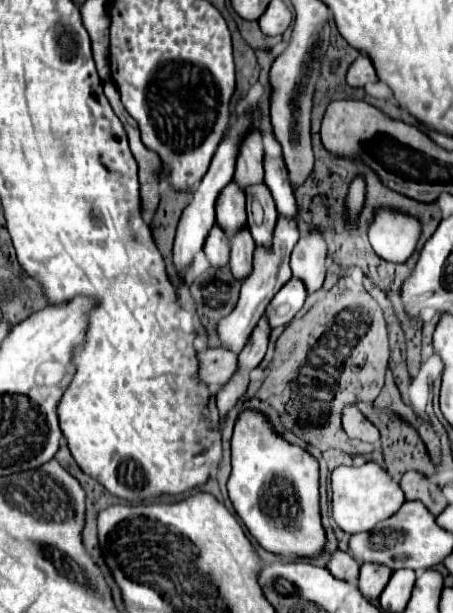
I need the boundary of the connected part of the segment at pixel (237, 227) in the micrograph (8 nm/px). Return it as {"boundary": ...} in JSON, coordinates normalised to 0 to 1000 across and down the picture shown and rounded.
{"boundary":[[[514,295],[479,321],[475,357],[479,357],[479,367],[506,387],[514,387],[519,380],[528,380],[545,367],[541,315],[532,315],[532,308],[523,308],[523,302],[514,302]]]}

